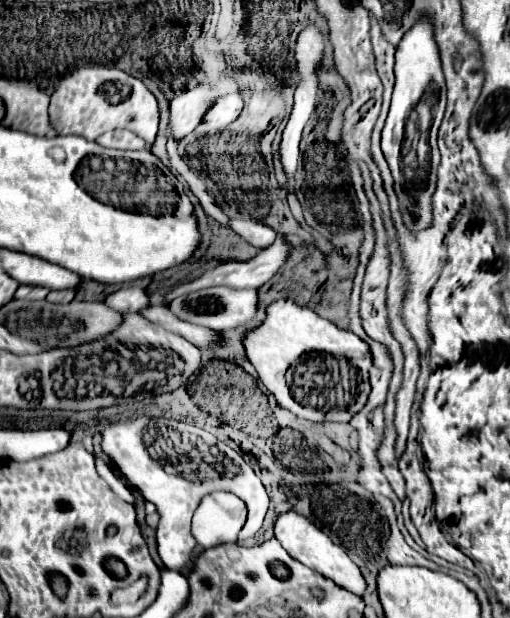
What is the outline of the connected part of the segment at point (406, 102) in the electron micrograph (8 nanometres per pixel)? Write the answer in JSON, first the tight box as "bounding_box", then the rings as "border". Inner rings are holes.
{"bounding_box":[381,18,447,226],"border":[[[421,18],[413,26],[413,30],[409,30],[403,36],[401,44],[397,46],[397,54],[395,54],[395,58],[397,58],[397,62],[395,62],[395,90],[393,90],[389,116],[387,116],[383,132],[381,132],[381,150],[383,150],[383,156],[385,156],[385,160],[389,164],[389,170],[391,170],[391,176],[393,176],[393,190],[397,194],[405,226],[411,224],[409,214],[407,214],[409,198],[407,198],[407,194],[401,192],[401,184],[405,182],[403,172],[401,172],[401,144],[403,144],[403,138],[405,138],[405,124],[409,120],[411,110],[417,104],[425,102],[429,92],[433,92],[433,96],[437,100],[437,104],[433,108],[433,122],[441,122],[443,112],[445,112],[445,100],[447,100],[447,96],[445,96],[445,78],[443,78],[443,72],[441,72],[441,62],[439,62],[439,56],[437,56],[437,44],[433,40],[431,30],[433,30],[431,22],[427,18]]]}

